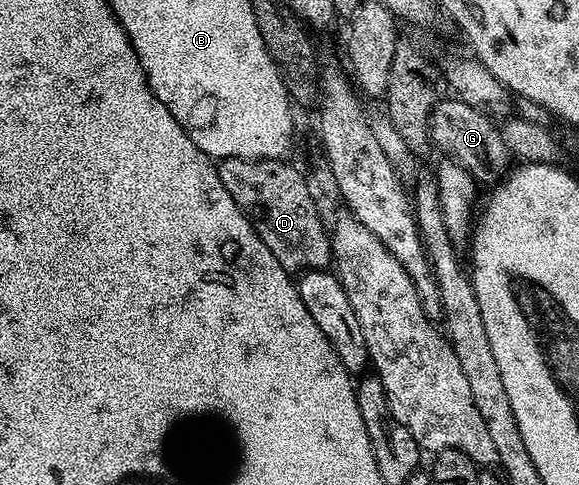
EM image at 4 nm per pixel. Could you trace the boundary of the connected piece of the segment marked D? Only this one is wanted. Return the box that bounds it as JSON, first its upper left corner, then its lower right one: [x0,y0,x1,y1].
[217,158,332,276]

